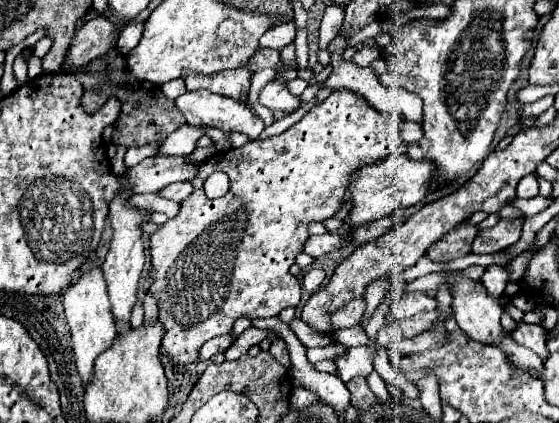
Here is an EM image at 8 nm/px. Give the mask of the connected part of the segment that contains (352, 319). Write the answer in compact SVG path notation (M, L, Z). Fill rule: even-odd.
M356 298L356 300L348 302L344 308L340 308L338 312L332 314L334 328L346 328L346 326L352 328L352 326L356 326L360 322L360 318L362 318L364 308L366 308L364 298Z

